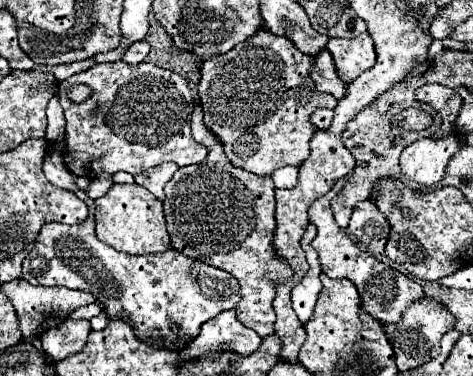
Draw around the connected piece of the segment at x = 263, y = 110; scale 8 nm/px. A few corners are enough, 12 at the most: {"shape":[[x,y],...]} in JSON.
{"shape":[[255,33],[201,65],[205,125],[255,175],[309,157],[337,99]]}

